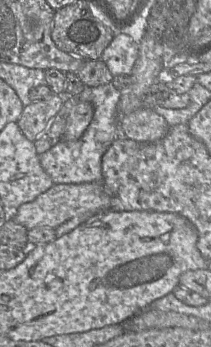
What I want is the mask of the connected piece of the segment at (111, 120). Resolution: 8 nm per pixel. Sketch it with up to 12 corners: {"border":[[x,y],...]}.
{"border":[[112,82],[74,96],[94,115],[79,139],[40,155],[54,184],[102,183],[118,137],[121,91]]}

